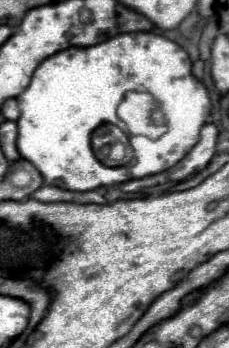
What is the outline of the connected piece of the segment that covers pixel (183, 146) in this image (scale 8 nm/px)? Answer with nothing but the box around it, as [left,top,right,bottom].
[16,32,210,192]

